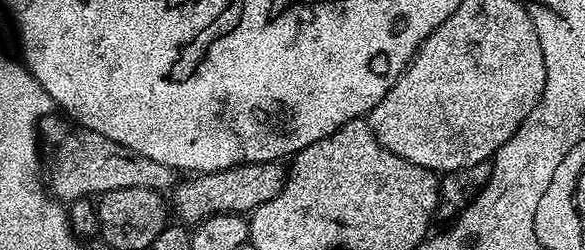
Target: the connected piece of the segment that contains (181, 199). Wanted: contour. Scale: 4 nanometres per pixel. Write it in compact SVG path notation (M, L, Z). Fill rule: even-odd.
M258 161L248 165L229 167L212 173L188 176L188 181L180 180L169 197L169 205L180 222L198 223L215 213L250 214L252 209L269 203L273 195L283 189L285 169L278 161Z

